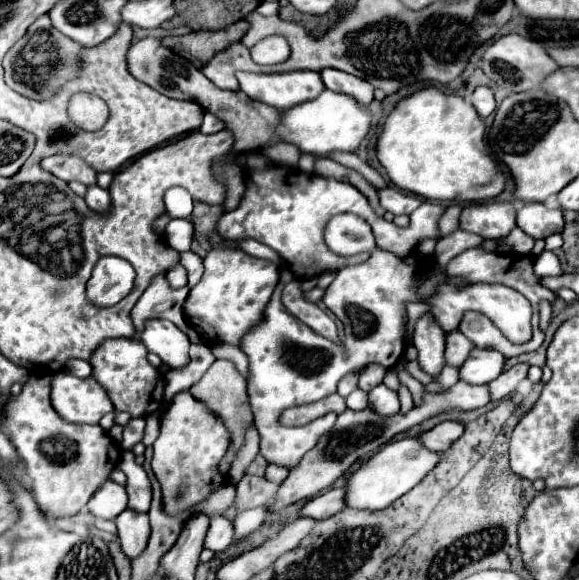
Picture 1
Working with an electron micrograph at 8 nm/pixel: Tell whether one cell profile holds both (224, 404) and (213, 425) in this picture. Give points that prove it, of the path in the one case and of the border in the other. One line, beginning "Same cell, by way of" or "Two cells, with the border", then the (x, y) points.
Two cells, with the border (190, 390), (195, 398), (205, 402), (217, 416), (220, 416), (225, 426), (231, 431), (231, 445), (219, 464), (221, 473), (228, 474)

